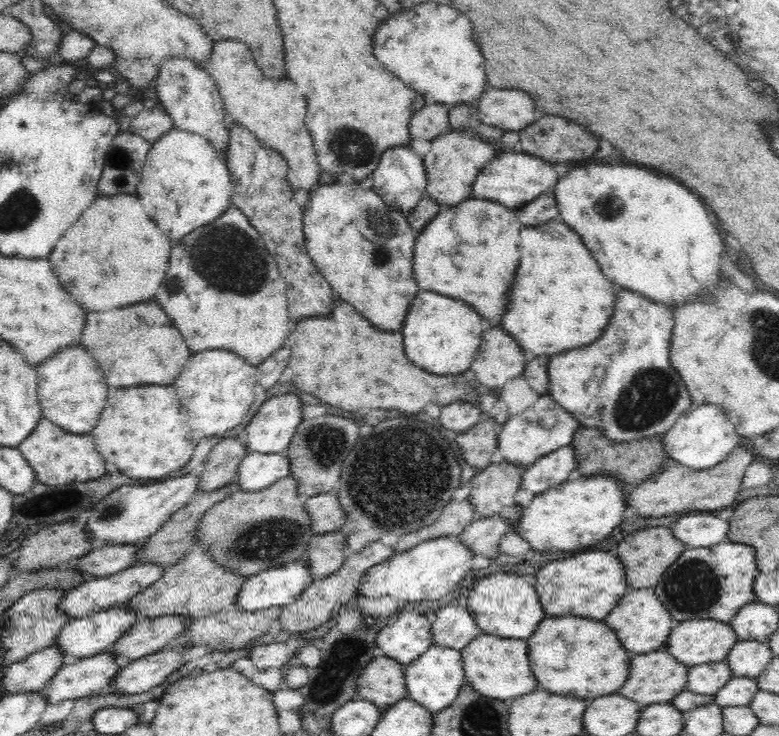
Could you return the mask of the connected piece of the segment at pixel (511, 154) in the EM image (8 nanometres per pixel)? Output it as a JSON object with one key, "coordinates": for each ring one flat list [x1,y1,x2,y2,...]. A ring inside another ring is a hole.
{"coordinates":[[508,148,508,150,502,150,499,156,495,157,490,162,487,162,486,166,478,173,472,187,471,198,491,200,495,203,508,206,511,210,512,208,516,210,522,205,536,200,542,193,551,192,559,178,558,173,552,169,550,162,540,157,520,152,520,150,516,152,516,150]]}

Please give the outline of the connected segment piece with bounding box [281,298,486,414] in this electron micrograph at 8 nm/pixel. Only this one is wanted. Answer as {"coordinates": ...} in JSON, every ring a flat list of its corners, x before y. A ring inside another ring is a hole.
{"coordinates":[[334,298,333,304,334,308,331,308,330,316,316,316,316,318,300,320,298,324,292,323,291,327,294,332,290,332,290,352,294,354,290,356,290,362,282,372,281,382,294,384,300,392,314,394,322,402,348,410,348,412,368,406,368,408,396,409,417,414,427,410,432,403,444,406,462,400,478,404,478,397,475,397,474,390,486,391,478,383,474,386,463,378,453,380,448,375,435,375,421,368,414,368,414,364,406,356,403,334,400,330,398,332,378,330,350,303]]}

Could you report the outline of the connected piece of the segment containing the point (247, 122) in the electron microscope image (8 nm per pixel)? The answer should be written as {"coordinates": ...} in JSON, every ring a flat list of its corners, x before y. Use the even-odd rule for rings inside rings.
{"coordinates":[[238,40,216,42,204,69,219,88,227,120,247,128,262,144,278,150,288,163,287,179,294,191,304,188,310,192,314,189,322,168,313,138,306,128,306,100,302,104,298,86,284,77,266,77,255,63,249,47]]}

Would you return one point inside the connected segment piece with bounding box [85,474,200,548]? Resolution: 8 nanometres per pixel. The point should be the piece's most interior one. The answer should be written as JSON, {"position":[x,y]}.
{"position":[132,514]}

